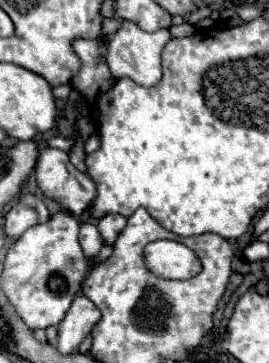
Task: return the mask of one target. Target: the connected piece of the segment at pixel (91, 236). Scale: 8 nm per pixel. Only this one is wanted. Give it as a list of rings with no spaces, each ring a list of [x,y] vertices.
[[[85,222],[81,224],[81,230],[79,230],[79,242],[81,242],[81,248],[85,252],[87,258],[93,258],[99,254],[101,246],[103,246],[103,238],[99,234],[99,228],[91,222]]]

